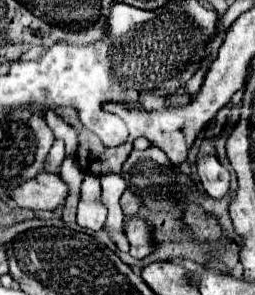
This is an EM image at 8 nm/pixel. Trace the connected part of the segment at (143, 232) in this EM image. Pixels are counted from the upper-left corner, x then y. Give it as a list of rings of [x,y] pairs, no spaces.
[[[132,217],[132,219],[124,225],[124,231],[126,231],[126,237],[128,237],[128,241],[130,241],[130,255],[132,255],[132,257],[142,259],[142,257],[146,257],[146,255],[152,251],[150,231],[148,231],[148,227],[144,225],[142,219]]]

